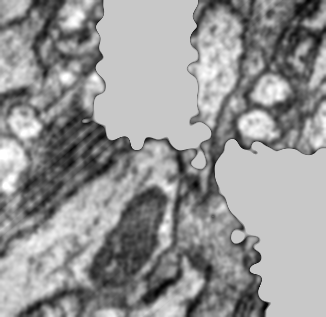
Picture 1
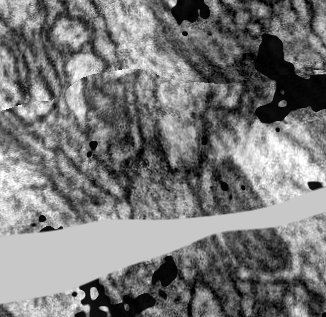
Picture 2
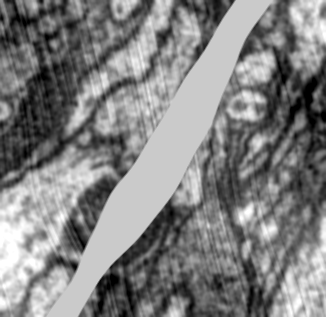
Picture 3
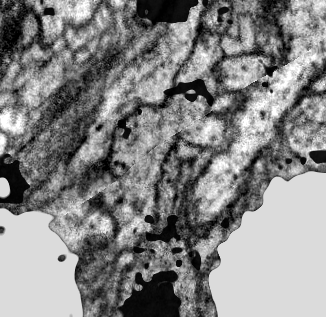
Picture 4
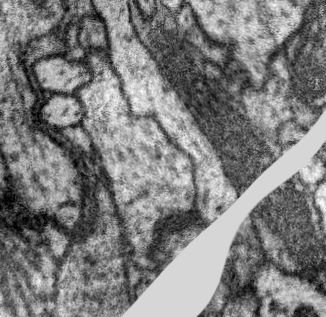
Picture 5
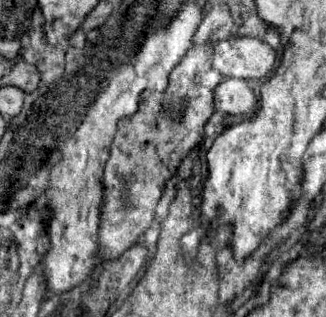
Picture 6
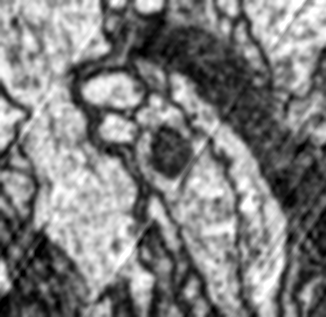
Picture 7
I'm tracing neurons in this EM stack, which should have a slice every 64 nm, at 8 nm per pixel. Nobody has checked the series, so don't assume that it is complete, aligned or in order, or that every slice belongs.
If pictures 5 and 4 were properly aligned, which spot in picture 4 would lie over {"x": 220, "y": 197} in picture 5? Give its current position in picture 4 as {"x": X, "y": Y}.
{"x": 83, "y": 167}

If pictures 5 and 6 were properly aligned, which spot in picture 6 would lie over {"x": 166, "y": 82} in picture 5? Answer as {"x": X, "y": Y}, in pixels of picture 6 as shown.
{"x": 135, "y": 55}

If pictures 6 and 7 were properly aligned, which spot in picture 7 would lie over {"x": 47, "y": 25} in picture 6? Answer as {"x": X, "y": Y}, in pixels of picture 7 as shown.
{"x": 307, "y": 77}

